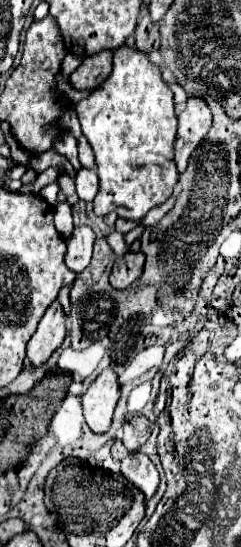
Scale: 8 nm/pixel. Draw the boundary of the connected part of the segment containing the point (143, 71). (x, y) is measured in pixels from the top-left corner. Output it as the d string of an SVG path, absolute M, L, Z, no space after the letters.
M122 44L114 52L114 70L104 84L100 84L88 98L78 102L78 120L82 126L82 134L94 148L100 188L94 198L94 214L106 216L108 212L116 212L126 220L142 220L148 210L166 202L172 196L174 184L178 182L178 172L174 164L174 138L178 118L174 114L172 90L162 80L160 68L150 62L148 54L136 48Z

